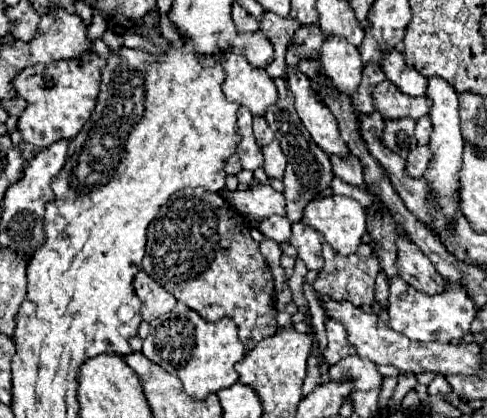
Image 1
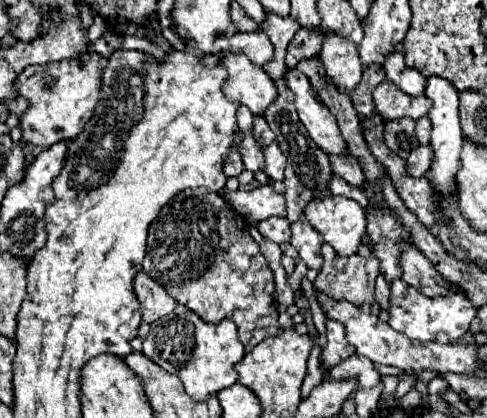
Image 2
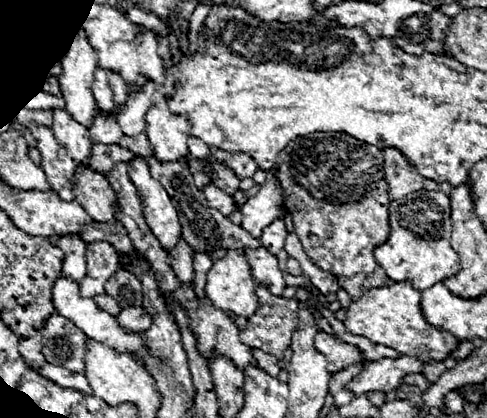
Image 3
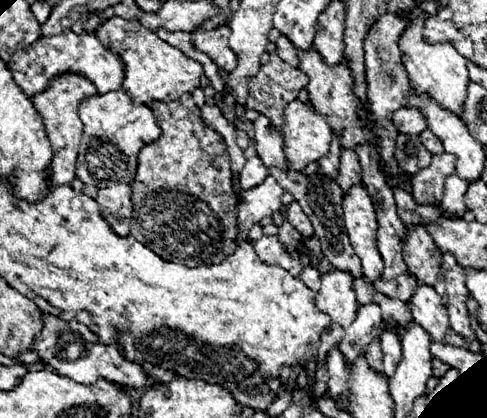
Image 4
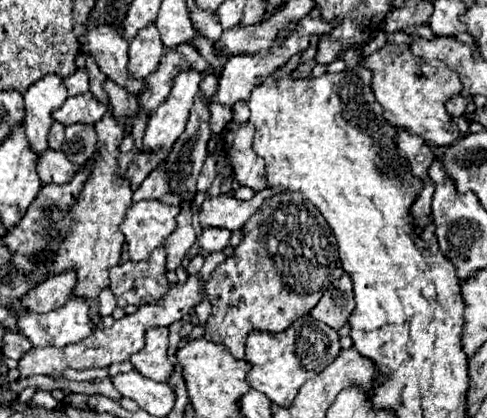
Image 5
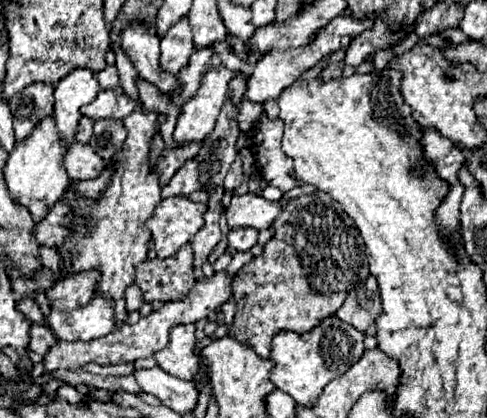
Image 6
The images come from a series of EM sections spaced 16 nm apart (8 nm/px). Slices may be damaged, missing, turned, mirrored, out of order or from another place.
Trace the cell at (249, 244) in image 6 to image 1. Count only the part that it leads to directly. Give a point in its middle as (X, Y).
(277, 228)

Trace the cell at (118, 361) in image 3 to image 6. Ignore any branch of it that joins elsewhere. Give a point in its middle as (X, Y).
(35, 171)

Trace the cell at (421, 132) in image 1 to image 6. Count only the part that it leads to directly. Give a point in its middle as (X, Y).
(84, 132)

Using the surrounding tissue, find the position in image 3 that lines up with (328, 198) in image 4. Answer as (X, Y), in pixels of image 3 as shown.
(196, 228)

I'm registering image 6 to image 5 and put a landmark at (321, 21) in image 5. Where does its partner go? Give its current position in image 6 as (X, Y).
(353, 21)

